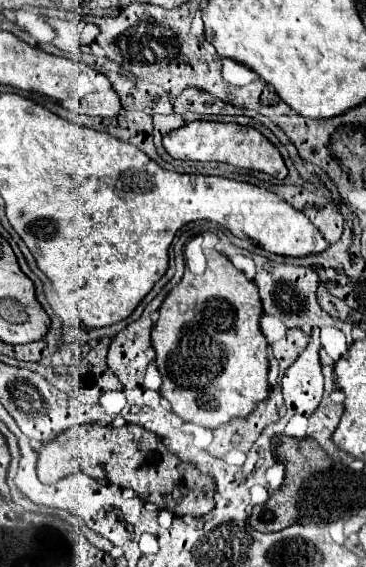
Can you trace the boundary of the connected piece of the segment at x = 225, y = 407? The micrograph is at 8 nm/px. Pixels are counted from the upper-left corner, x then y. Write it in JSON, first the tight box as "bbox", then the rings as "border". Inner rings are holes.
{"bbox":[151,231,269,429],"border":[[[213,231],[203,233],[203,251],[207,257],[207,269],[203,275],[185,273],[183,279],[169,291],[159,307],[159,321],[151,333],[151,345],[157,353],[155,365],[163,377],[161,395],[171,403],[175,415],[183,421],[217,429],[227,425],[233,417],[249,415],[259,401],[269,393],[267,383],[267,341],[259,329],[259,317],[263,313],[261,299],[253,281],[249,281],[233,263],[215,249],[217,235]]]}

